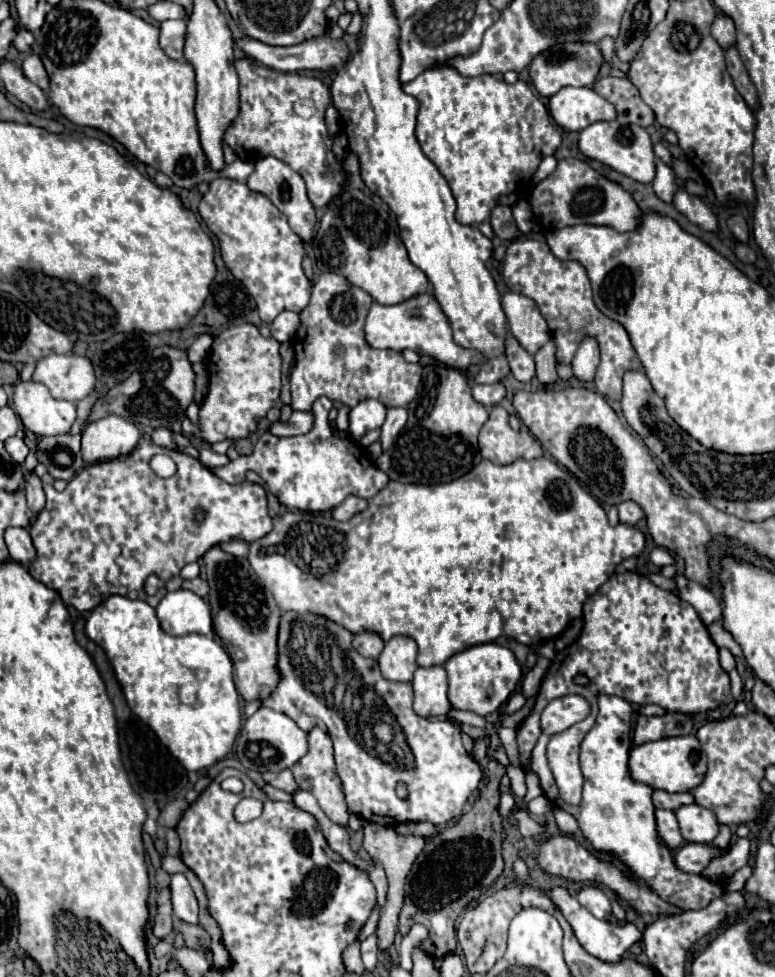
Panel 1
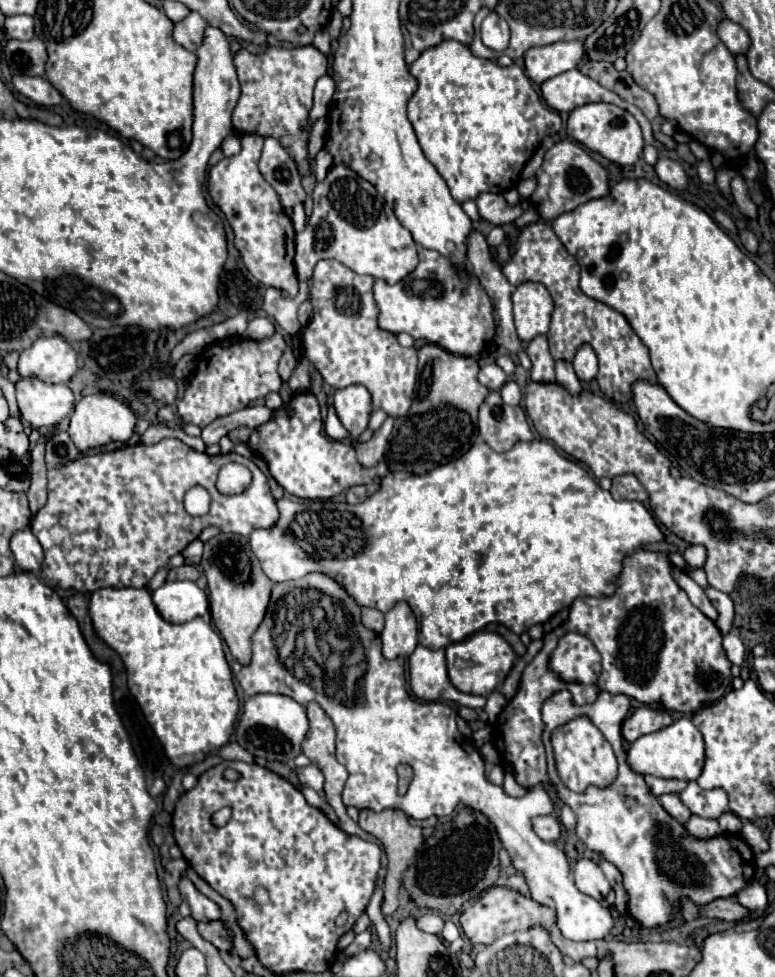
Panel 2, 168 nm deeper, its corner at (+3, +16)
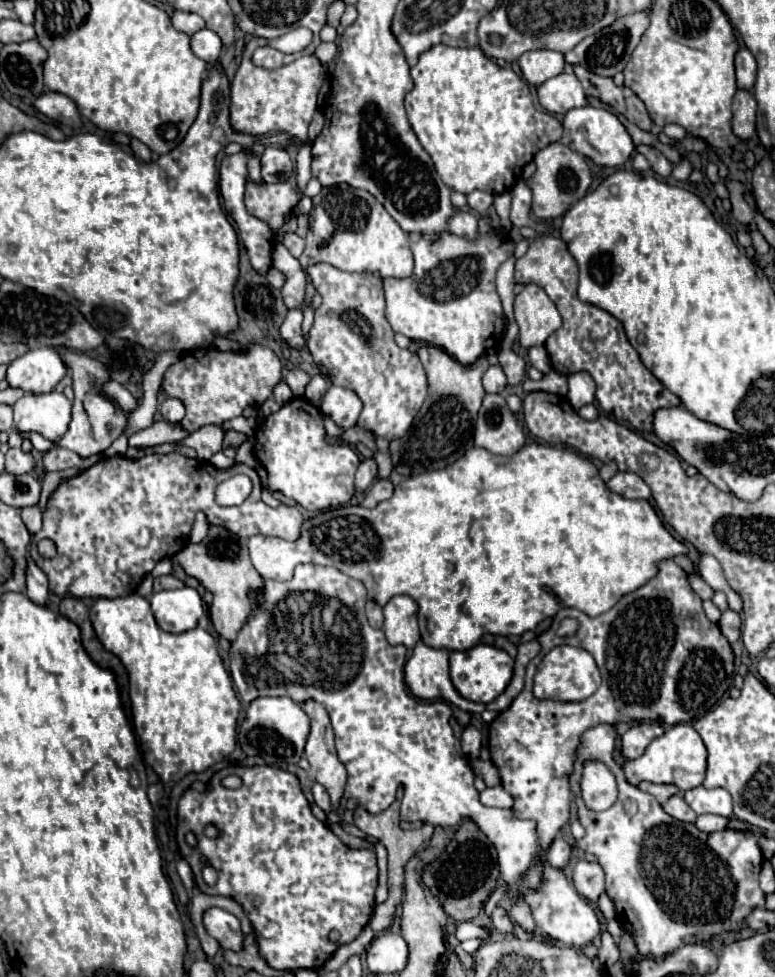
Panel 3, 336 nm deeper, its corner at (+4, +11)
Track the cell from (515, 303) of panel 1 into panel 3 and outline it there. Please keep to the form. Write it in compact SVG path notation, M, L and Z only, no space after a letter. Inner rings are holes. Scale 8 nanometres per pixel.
M527 285L515 297L515 321L519 325L519 343L525 349L545 345L547 337L561 327L555 303L539 285Z

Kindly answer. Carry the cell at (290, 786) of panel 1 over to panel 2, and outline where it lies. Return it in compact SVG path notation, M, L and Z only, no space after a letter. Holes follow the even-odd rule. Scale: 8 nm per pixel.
M310 764L310 766L306 766L306 768L298 768L296 774L298 774L298 778L300 778L300 782L302 782L304 786L310 786L310 788L314 788L318 794L322 794L324 776L322 776L322 772L320 772L320 768L318 768L316 764Z

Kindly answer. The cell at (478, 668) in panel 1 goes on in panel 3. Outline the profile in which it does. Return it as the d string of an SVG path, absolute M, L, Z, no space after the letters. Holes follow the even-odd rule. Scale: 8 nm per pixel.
M475 645L467 651L451 651L449 665L451 665L451 681L455 689L465 699L479 703L489 703L497 695L501 695L513 675L513 659L509 657L507 651L497 649L493 645Z

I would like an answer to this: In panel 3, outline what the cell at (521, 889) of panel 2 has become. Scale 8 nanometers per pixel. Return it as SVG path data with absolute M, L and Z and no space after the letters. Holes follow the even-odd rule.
M517 895L515 903L509 907L509 917L519 923L519 927L525 931L525 933L533 933L535 931L535 921L533 921L533 915L531 915L531 909L529 905L525 903L525 899L521 895Z

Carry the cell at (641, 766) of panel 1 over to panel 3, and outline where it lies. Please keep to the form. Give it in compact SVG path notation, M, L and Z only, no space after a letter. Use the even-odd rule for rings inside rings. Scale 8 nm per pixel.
M679 723L679 725L669 727L661 737L653 739L641 757L625 761L623 771L631 785L639 785L641 781L673 783L679 789L687 791L687 789L699 787L703 783L705 767L707 767L707 749L703 745L703 739L693 729L693 725Z

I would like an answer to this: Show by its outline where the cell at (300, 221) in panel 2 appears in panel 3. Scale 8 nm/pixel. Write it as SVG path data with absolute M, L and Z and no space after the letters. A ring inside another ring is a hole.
M303 143L299 147L299 155L297 155L297 189L301 193L305 193L305 187L311 179L311 145Z

